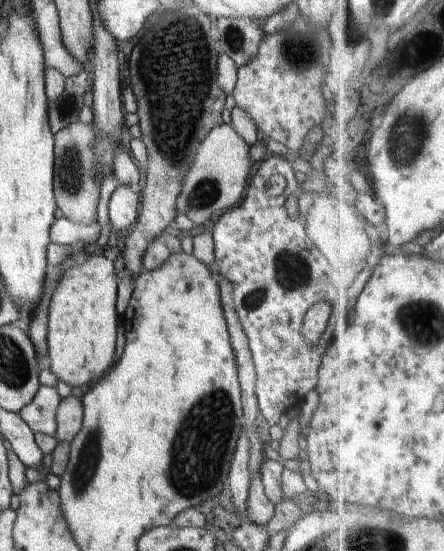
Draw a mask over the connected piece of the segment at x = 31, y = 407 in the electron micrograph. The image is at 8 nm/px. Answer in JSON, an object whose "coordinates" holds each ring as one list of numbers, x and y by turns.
{"coordinates":[[40,385,33,402,22,408,19,414,31,432,54,437,59,404,61,404,61,397,57,389]]}

